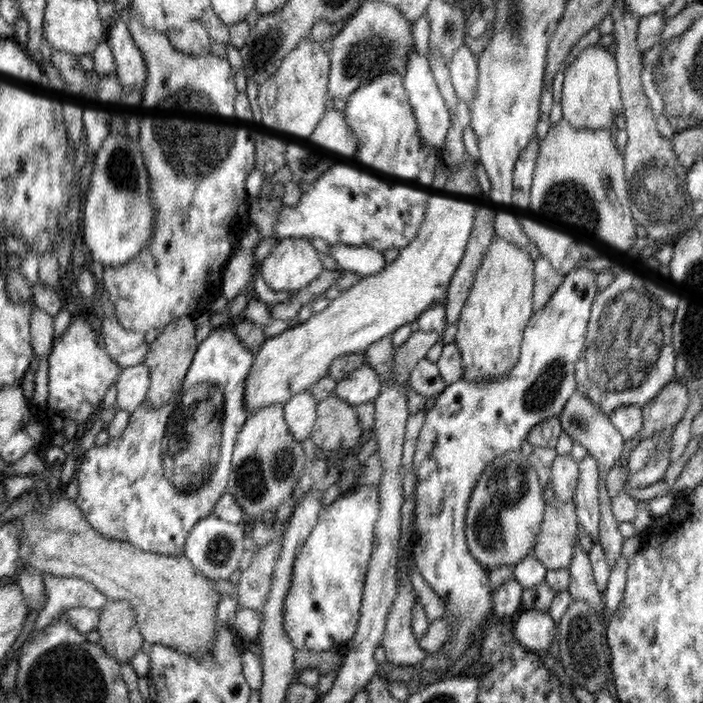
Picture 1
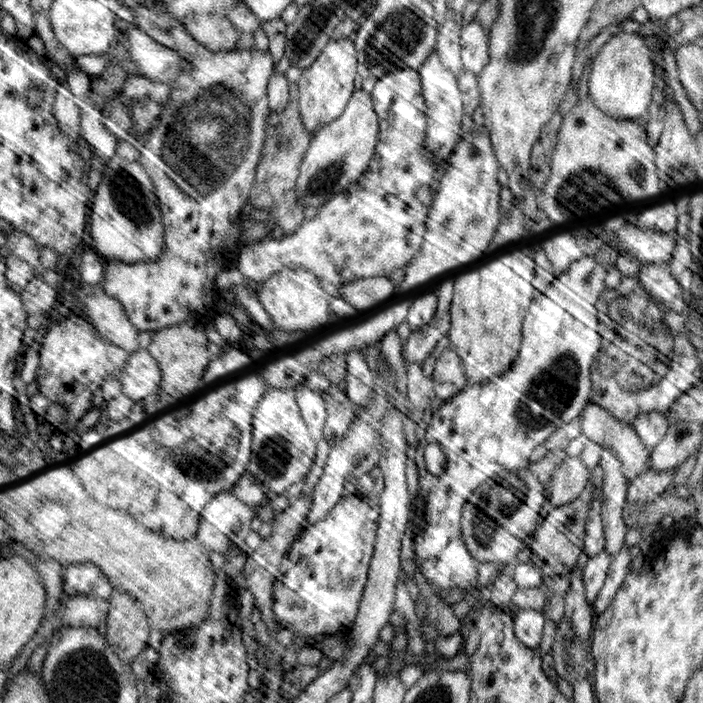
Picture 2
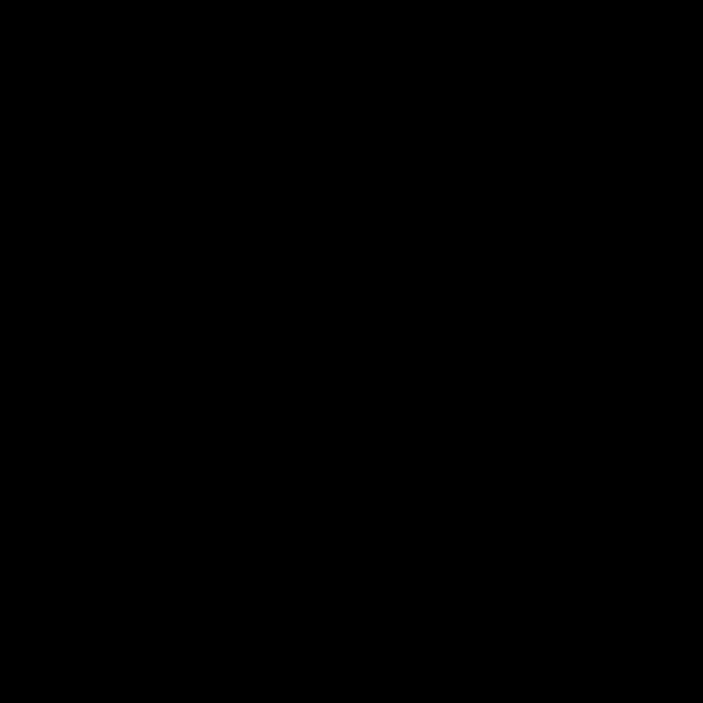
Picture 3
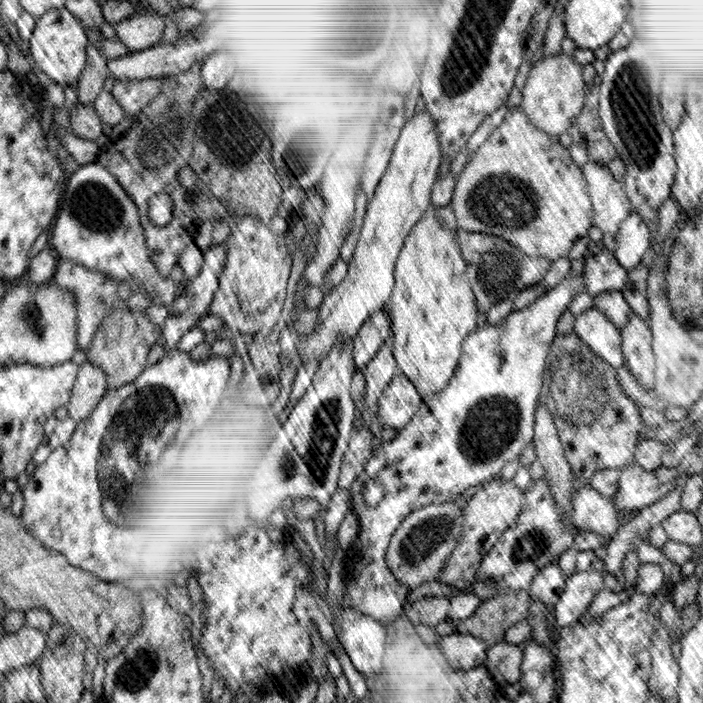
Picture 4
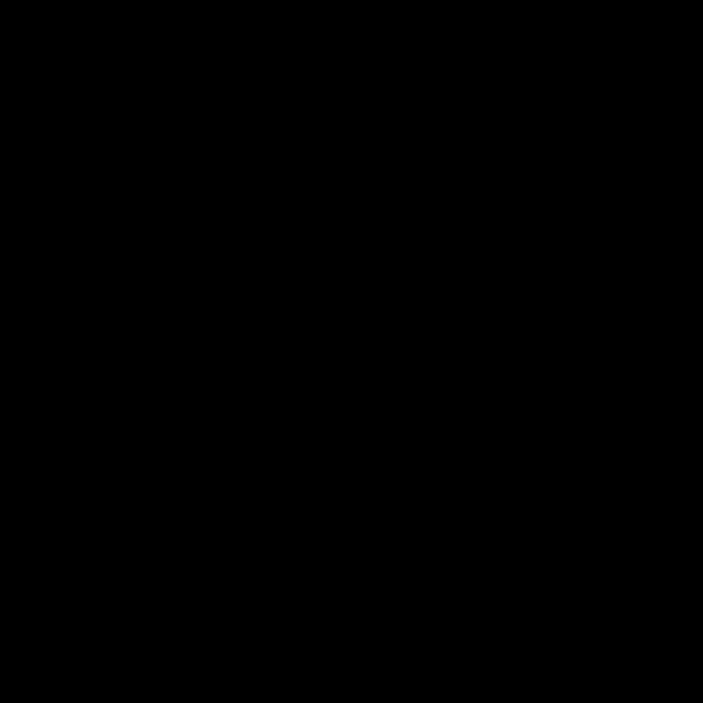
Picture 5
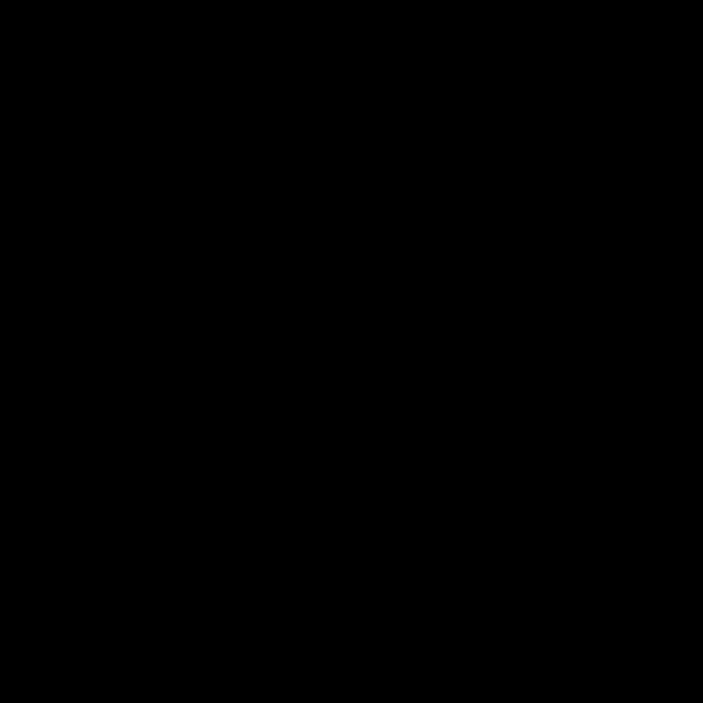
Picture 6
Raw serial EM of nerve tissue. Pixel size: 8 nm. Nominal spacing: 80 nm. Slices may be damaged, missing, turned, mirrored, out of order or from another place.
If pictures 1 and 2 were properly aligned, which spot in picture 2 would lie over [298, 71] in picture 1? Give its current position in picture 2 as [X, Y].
[329, 62]

